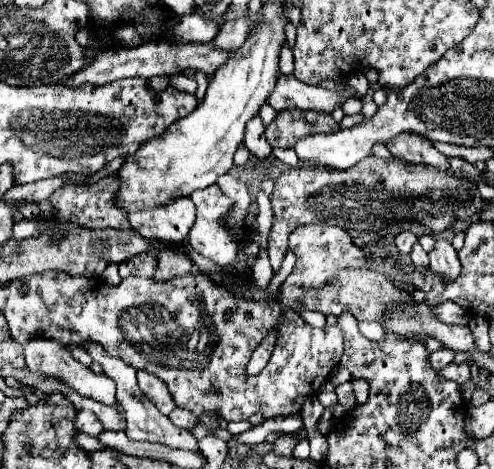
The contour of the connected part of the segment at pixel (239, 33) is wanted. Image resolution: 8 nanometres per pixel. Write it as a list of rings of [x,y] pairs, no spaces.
[[[241,18],[241,20],[227,22],[227,24],[221,28],[219,36],[217,36],[213,42],[215,42],[217,48],[227,48],[227,50],[239,48],[239,46],[249,38],[253,26],[255,26],[255,24],[253,24],[253,20],[249,20],[249,18],[247,18],[247,20]]]

